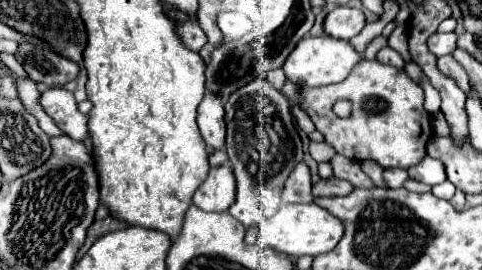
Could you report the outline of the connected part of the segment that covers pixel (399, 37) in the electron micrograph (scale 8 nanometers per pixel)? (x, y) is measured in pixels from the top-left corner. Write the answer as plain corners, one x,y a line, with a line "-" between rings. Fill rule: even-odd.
398,25
398,27
392,31
392,35
388,37
388,45
390,45
394,51
398,51
406,63
412,61
410,51
408,51
408,29
406,29
406,25

